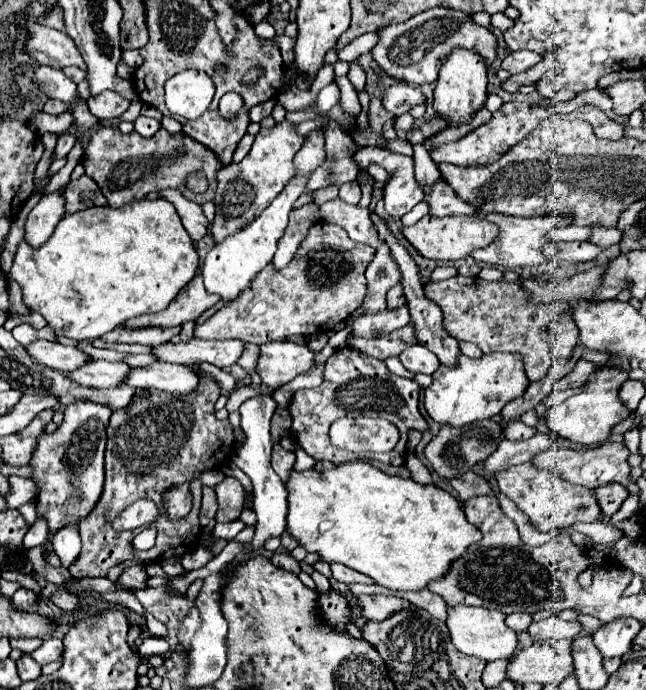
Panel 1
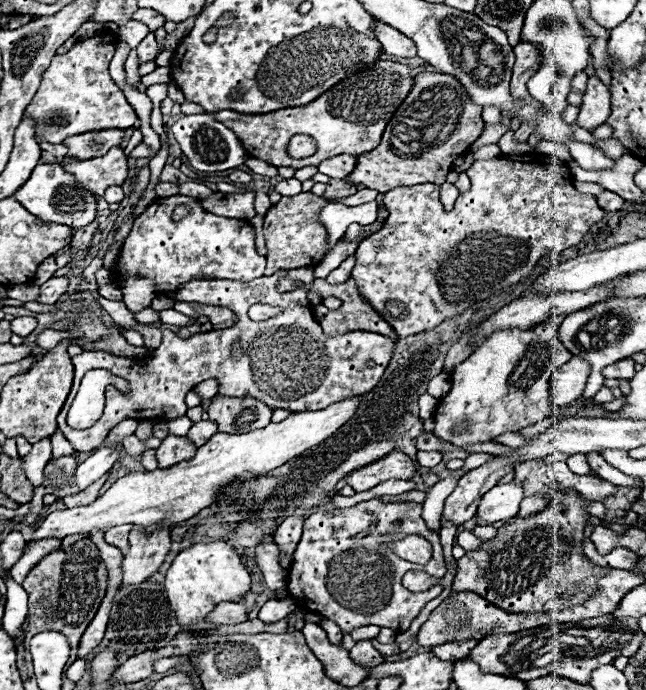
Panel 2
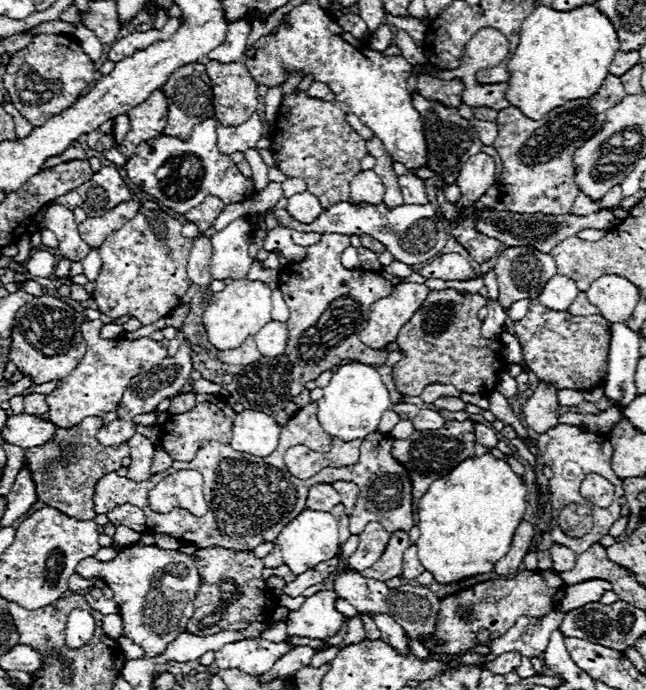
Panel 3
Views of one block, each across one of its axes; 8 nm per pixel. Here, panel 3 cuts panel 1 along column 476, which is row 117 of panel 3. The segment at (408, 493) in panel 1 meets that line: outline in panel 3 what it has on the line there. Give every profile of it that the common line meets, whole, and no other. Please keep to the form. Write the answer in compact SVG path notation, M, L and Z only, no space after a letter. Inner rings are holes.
M584 4L568 12L536 6L534 12L524 20L524 26L520 30L520 42L508 64L508 70L512 70L512 78L508 80L510 88L508 88L506 98L512 102L512 106L520 108L524 116L532 120L542 118L548 110L554 110L556 106L560 106L562 100L590 98L592 94L596 94L602 80L606 78L608 66L618 50L620 50L618 34L612 22L598 10L598 6Z

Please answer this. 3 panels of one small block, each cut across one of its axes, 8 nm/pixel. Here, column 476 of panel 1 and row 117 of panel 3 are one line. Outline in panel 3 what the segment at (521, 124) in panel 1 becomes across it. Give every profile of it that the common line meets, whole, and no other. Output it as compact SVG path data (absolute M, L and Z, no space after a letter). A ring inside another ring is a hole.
M158 88L142 104L126 112L126 116L130 118L130 130L122 140L122 144L118 146L118 150L126 158L130 158L142 140L160 136L166 126L166 112L168 112L168 98L162 92L162 88Z

